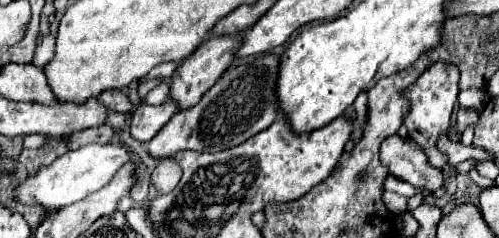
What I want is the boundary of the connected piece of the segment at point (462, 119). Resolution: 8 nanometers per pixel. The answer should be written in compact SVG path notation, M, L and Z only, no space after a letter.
M459 109L459 123L457 123L455 131L463 131L467 125L475 125L477 119L479 119L479 115L469 113L469 111L465 111L465 109Z

